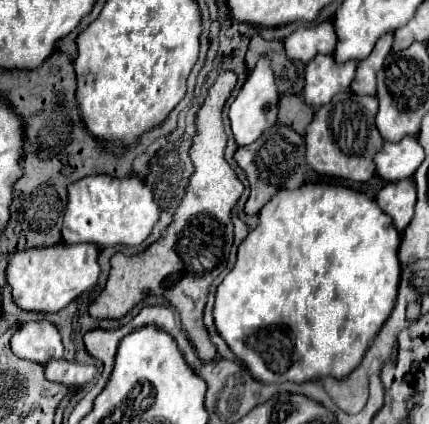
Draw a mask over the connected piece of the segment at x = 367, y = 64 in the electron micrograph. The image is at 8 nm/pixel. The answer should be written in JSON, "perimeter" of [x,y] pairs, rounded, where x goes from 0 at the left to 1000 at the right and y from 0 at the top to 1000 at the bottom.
{"perimeter":[[[890,80],[890,90],[881,90],[872,118],[862,123],[858,137],[848,137],[844,146],[834,146],[834,165],[830,165],[830,184],[821,193],[821,217],[830,222],[876,222],[876,170],[890,160],[909,113],[914,113],[914,90],[918,80]]]}

